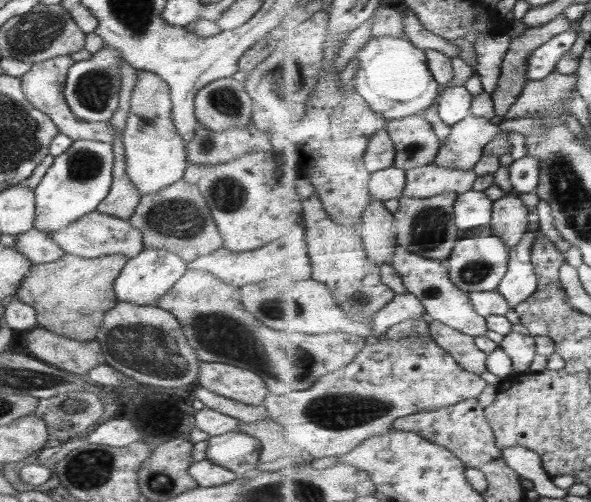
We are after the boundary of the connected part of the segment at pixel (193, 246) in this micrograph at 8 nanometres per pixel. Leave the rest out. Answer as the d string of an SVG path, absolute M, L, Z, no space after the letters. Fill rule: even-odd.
M183 179L159 192L142 195L134 213L130 215L129 223L142 233L144 248L168 250L187 263L223 248L224 240L205 198L194 184Z

